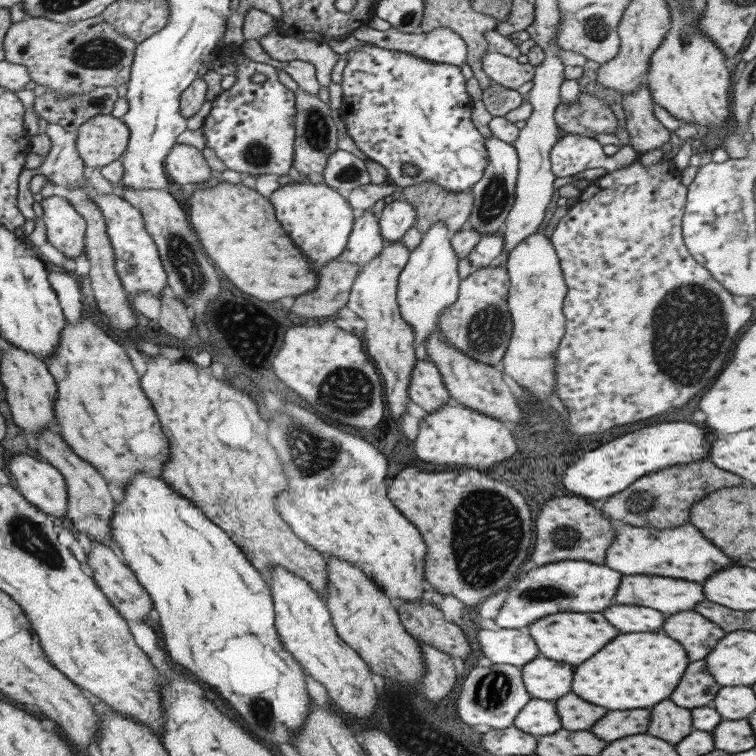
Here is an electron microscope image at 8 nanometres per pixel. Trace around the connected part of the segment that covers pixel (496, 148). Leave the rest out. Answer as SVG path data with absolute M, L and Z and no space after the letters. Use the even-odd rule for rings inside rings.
M493 135L484 138L485 152L487 152L487 163L485 169L471 188L472 208L465 225L481 233L481 236L501 231L507 212L514 201L514 188L517 175L517 154L510 143L503 142Z

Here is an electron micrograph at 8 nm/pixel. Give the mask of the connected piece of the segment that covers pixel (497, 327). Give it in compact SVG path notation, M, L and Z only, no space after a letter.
M485 266L474 269L458 284L457 298L439 315L436 328L447 343L465 353L467 357L495 366L502 360L511 336L511 315L507 309L509 277L507 269Z

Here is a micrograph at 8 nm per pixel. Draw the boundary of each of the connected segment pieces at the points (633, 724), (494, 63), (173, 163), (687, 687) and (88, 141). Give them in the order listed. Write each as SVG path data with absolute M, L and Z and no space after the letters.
M613 710L603 714L601 720L591 726L589 732L599 740L611 742L621 736L645 732L647 716L649 716L649 710Z
M491 48L481 57L482 70L492 83L516 90L534 77L533 65L517 62L516 58L495 52Z
M174 143L163 161L164 172L169 182L177 186L200 186L211 178L211 169L201 151L182 143Z
M697 660L689 662L685 668L683 678L671 692L671 702L683 708L711 706L715 693L719 691L719 684L713 680L706 670L706 662Z
M97 114L78 126L75 148L83 166L97 170L119 159L128 146L128 128L121 118Z

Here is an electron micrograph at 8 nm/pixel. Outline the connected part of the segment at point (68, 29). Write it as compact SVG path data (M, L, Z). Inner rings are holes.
M99 15L73 22L57 22L45 17L25 16L19 22L11 23L7 29L1 48L5 51L5 61L27 67L29 80L47 86L55 97L66 94L85 93L93 87L117 87L127 84L130 66L136 43L118 34L111 25L105 23Z

